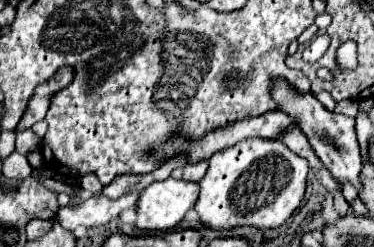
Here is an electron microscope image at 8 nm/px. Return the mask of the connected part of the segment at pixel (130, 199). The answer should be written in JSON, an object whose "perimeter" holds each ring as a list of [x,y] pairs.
{"perimeter":[[[128,193],[120,199],[108,199],[100,195],[92,195],[78,205],[66,205],[58,211],[58,219],[64,225],[64,229],[74,231],[76,227],[100,227],[108,225],[112,219],[116,219],[124,209],[134,207],[140,193]]]}

